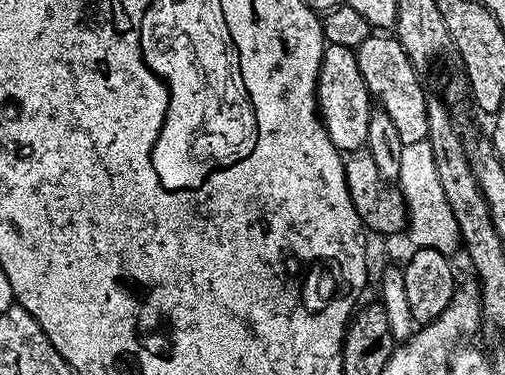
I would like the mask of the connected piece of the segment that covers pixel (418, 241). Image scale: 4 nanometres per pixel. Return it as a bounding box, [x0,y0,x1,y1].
[397,138,460,256]

